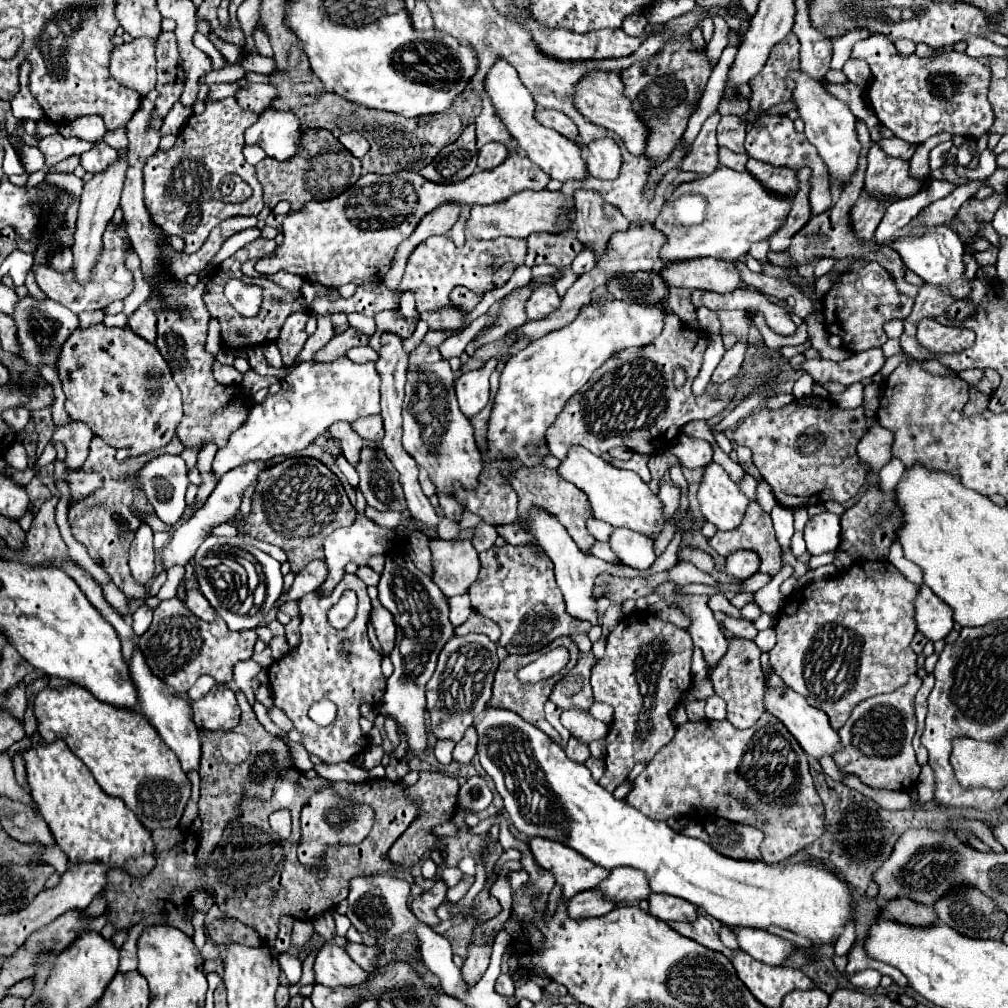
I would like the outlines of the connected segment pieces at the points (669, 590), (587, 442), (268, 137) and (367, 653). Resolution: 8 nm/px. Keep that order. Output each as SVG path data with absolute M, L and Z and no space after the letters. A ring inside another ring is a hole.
M673 581L657 585L653 589L653 593L659 595L663 601L677 605L679 611L691 621L687 631L693 639L693 645L697 645L703 651L709 667L713 669L719 663L721 653L727 651L727 639L721 631L721 623L715 621L713 611L707 605L709 597L707 595L681 593L677 583L673 583Z
M667 315L663 333L653 343L619 351L565 403L565 409L545 433L549 451L557 459L563 459L571 445L581 445L595 455L607 455L609 449L617 445L625 445L637 453L657 453L667 449L685 423L693 419L707 421L723 411L735 393L735 377L719 387L709 385L701 397L691 393L691 383L701 369L705 347L705 333L691 331L677 315ZM675 365L687 369L687 383L681 389L673 387L671 371Z
M269 107L245 131L245 143L259 145L269 157L285 161L297 153L299 135L301 123L293 113Z
M345 573L343 579L333 587L331 593L311 591L297 601L299 607L299 631L301 643L297 649L289 651L283 659L269 667L269 687L273 701L285 715L295 723L303 737L303 747L321 757L325 763L349 761L367 747L367 737L359 727L359 707L363 703L379 703L385 693L385 677L381 673L381 655L373 649L367 637L367 619L371 613L371 599L367 595L367 585L357 577ZM345 589L353 589L359 597L359 611L355 619L345 629L333 629L327 621L327 609L335 603ZM321 699L329 699L337 705L337 717L331 725L319 727L307 715L309 707Z

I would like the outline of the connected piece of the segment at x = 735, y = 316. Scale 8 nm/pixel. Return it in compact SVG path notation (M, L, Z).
M715 311L721 321L721 335L735 335L737 341L747 341L747 331L751 329L751 315L747 311Z

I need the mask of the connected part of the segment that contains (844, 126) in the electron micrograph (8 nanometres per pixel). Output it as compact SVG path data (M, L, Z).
M791 69L787 77L795 81L793 103L797 105L799 119L805 123L805 135L809 143L817 147L821 159L829 167L831 179L839 179L841 183L845 183L851 177L851 173L857 169L857 157L861 151L861 143L857 141L857 133L855 133L855 115L849 111L849 107L843 101L839 101L825 89L823 81L813 79L803 69Z

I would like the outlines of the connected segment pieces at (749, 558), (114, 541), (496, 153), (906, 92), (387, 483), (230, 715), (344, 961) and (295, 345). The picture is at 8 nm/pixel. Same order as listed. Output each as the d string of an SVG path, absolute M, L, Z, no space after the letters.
M741 549L727 555L725 559L725 573L735 581L743 581L751 577L753 573L757 573L757 567L759 567L759 555L755 551Z
M93 435L91 445L89 445L89 455L87 455L83 467L79 469L79 471L85 471L85 473L99 473L99 475L103 475L103 487L97 489L97 491L93 491L91 495L79 499L79 501L71 501L71 505L69 505L69 523L71 523L73 537L87 547L91 559L95 563L99 563L109 573L109 577L113 579L113 583L129 599L133 599L133 597L145 597L145 587L133 583L133 579L131 579L131 571L129 571L129 547L131 547L131 541L135 537L137 527L141 527L141 523L143 523L139 515L143 515L145 511L149 511L149 503L147 503L145 495L141 495L141 491L133 491L125 483L121 483L119 475L127 473L127 471L133 471L137 467L143 467L147 461L162 453L179 455L181 451L183 451L181 441L177 437L173 437L171 443L165 445L158 453L152 451L135 458L130 457L123 461L117 461L115 457L116 449L105 445L101 437Z
M491 141L479 151L479 167L481 169L493 169L507 157L507 145Z
M873 33L853 45L849 59L863 59L869 63L873 81L867 89L867 99L873 113L895 137L911 145L925 143L929 137L949 131L965 137L975 153L975 141L993 125L993 111L987 101L991 83L989 57L975 59L953 49L925 59L915 53L899 55L887 35Z
M363 445L355 469L359 473L359 487L365 495L367 505L375 507L377 511L403 511L407 507L397 469L381 447L373 449L369 445Z
M215 687L203 699L193 703L195 725L209 731L229 731L239 723L239 705L229 687Z
M325 943L315 957L315 981L325 987L361 985L367 973L339 945Z
M297 311L297 313L291 313L281 329L281 335L277 339L277 345L279 345L279 351L281 351L281 357L283 357L283 365L291 365L297 357L297 353L303 349L305 341L307 341L307 333L305 333L305 323L309 319L309 313L305 311Z

